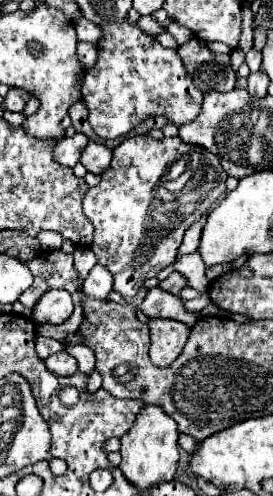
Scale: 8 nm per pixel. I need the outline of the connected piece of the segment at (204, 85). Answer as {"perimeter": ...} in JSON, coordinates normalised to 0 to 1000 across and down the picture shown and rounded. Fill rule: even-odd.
{"perimeter":[[[722,75],[663,91],[648,107],[729,183],[846,183],[861,175],[861,143],[846,139],[839,111],[773,107],[758,95],[729,91]]]}

